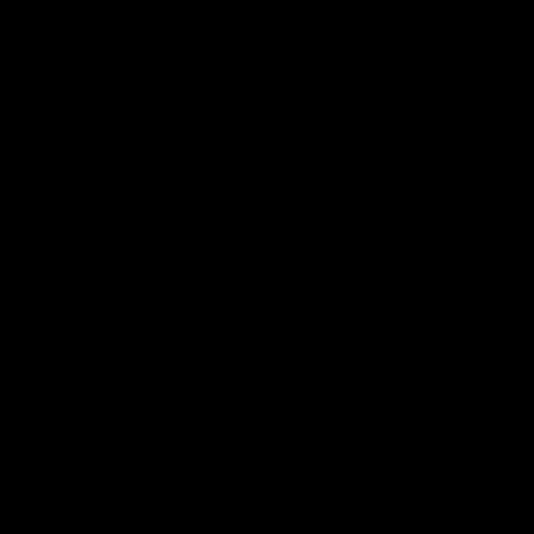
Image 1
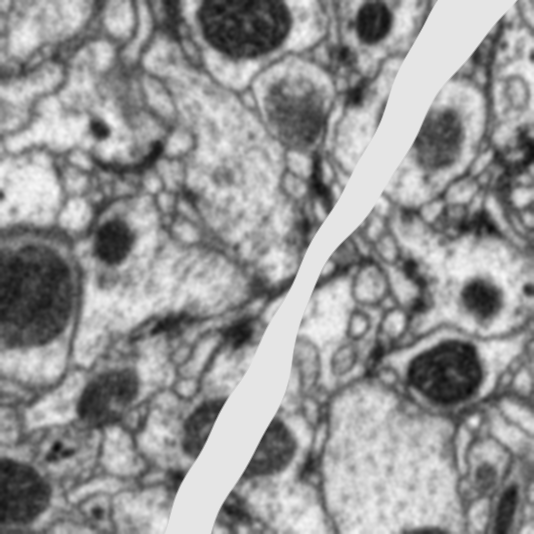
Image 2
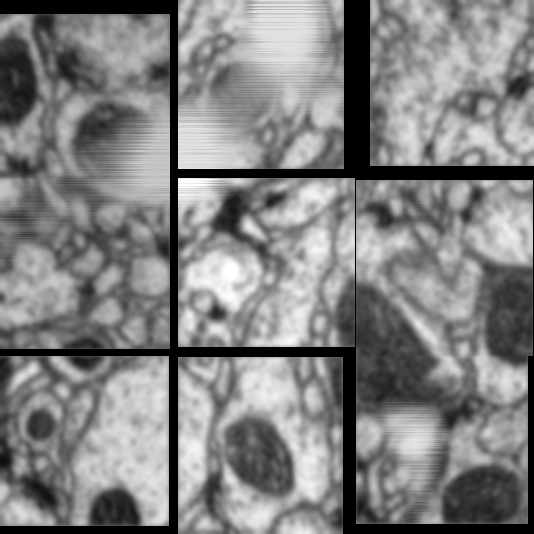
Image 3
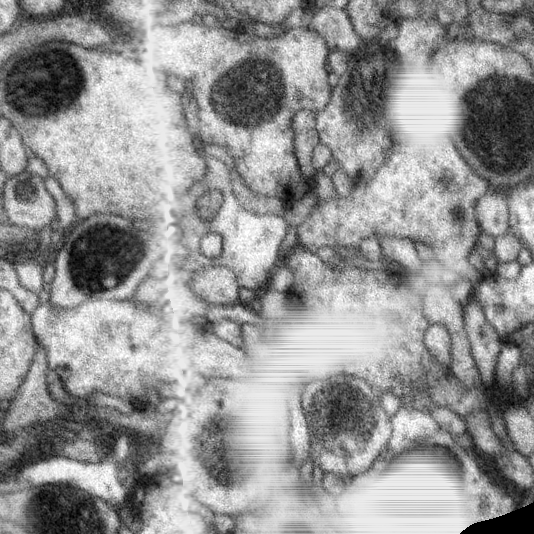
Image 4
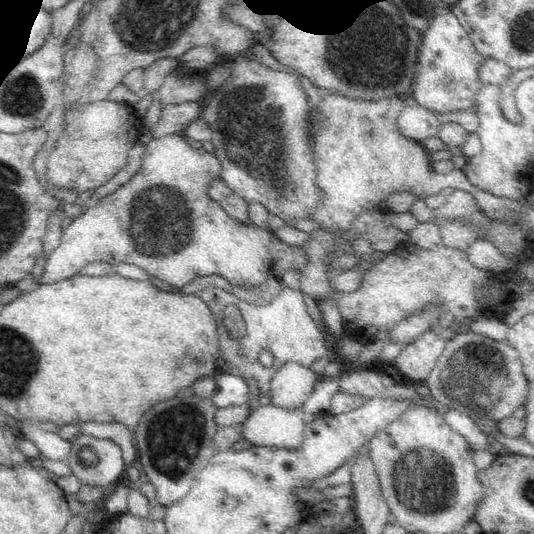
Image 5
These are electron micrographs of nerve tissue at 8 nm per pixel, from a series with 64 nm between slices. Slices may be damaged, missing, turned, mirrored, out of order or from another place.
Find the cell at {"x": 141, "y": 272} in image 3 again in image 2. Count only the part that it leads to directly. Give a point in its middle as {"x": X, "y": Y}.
{"x": 371, "y": 286}

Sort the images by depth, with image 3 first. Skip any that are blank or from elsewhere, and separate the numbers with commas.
3, 5, 4, 2

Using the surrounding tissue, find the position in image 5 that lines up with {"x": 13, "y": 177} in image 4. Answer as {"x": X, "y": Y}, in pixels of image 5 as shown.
{"x": 71, "y": 455}

